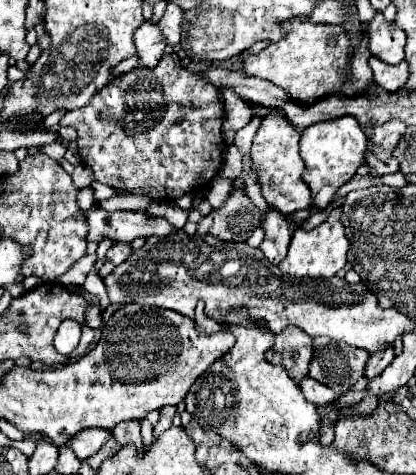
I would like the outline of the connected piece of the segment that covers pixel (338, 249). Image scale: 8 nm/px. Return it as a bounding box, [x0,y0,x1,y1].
[278,208,350,278]

